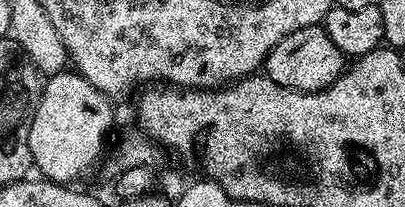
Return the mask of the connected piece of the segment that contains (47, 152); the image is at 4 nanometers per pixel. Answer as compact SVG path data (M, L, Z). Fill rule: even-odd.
M65 72L51 75L43 83L38 108L32 112L30 152L33 167L47 181L61 184L75 183L75 178L82 177L99 160L100 153L101 158L105 153L104 141L112 130L112 106L110 99L102 92L98 92L98 88L94 88L94 84L90 84L90 80L86 80L81 74Z

